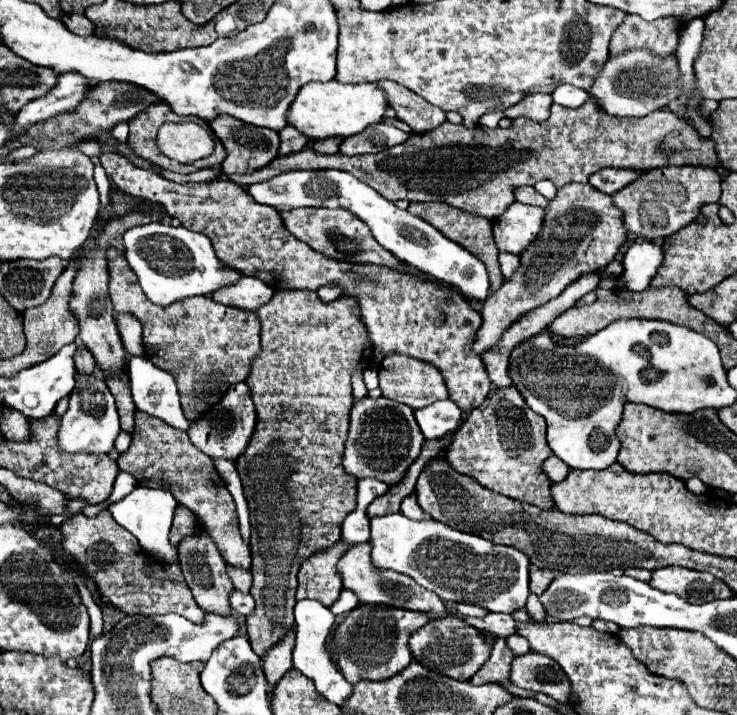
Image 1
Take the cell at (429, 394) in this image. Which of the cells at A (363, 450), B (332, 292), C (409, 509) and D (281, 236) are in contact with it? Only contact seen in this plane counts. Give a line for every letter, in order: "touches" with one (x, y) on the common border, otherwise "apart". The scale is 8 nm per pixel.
A: touches (398, 401)
B: apart
C: apart
D: touches (424, 361)

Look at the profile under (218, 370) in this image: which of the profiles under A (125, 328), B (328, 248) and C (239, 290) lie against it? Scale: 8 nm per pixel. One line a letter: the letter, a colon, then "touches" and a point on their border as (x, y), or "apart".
A: touches (141, 326)
B: apart
C: touches (231, 305)

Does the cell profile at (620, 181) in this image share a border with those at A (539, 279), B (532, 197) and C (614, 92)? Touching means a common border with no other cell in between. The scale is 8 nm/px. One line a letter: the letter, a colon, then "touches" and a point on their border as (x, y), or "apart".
A: touches (598, 189)
B: apart
C: apart

